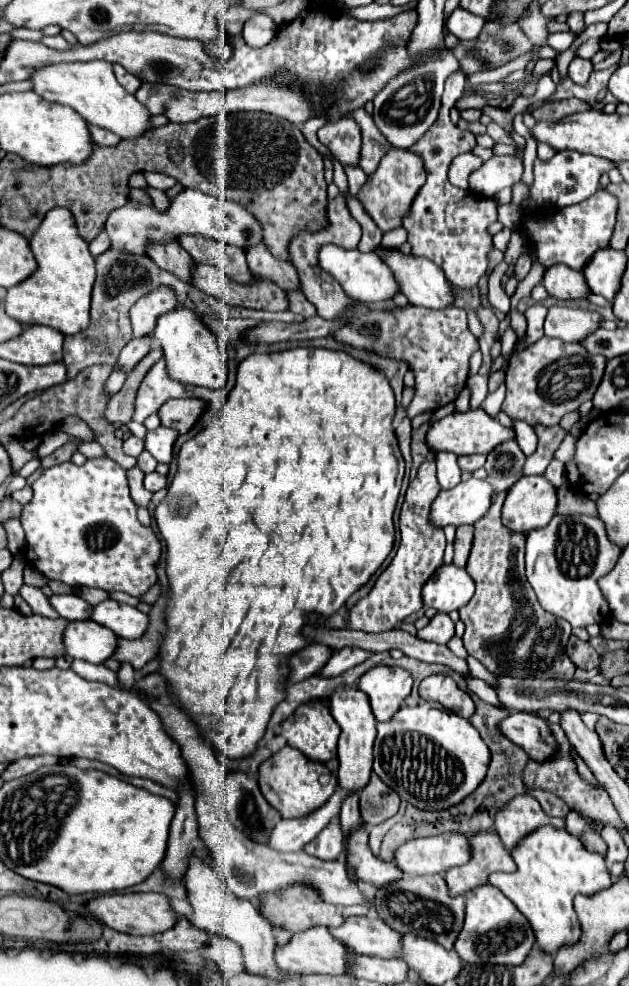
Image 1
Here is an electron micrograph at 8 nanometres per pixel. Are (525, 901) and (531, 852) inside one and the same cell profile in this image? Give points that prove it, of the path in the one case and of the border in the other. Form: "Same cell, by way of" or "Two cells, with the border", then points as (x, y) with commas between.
Same cell, by way of (525, 864)

